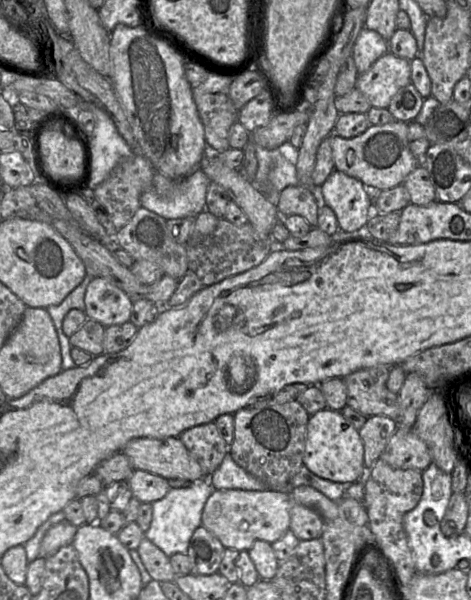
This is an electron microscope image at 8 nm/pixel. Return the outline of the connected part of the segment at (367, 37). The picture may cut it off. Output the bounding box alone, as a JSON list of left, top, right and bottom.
[353,27,389,73]

